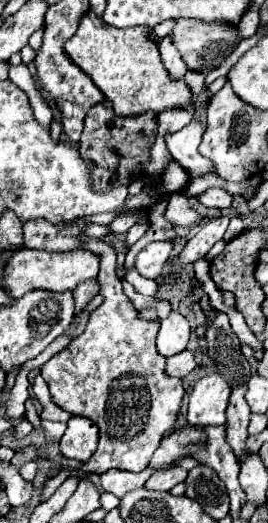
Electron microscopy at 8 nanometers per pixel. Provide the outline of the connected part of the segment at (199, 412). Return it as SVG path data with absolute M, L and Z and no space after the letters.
M219 373L201 377L189 395L189 423L225 425L225 409L229 405L231 387Z

